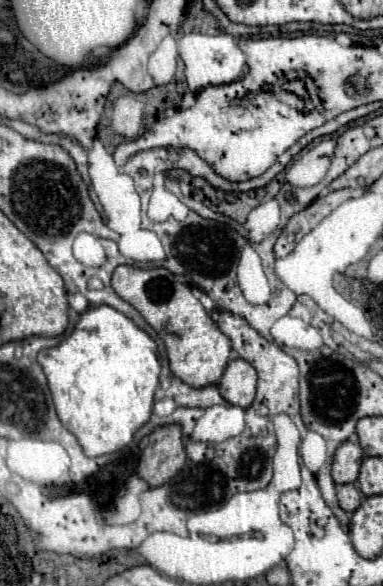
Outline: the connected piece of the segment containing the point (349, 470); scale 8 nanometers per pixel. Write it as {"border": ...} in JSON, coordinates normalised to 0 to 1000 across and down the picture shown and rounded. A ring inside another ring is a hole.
{"border":[[[898,754],[883,771],[872,775],[872,792],[867,792],[867,819],[877,826],[914,826],[930,823],[935,805],[940,805],[940,792],[945,792],[950,771],[940,765],[940,758],[919,758],[919,754]]]}

